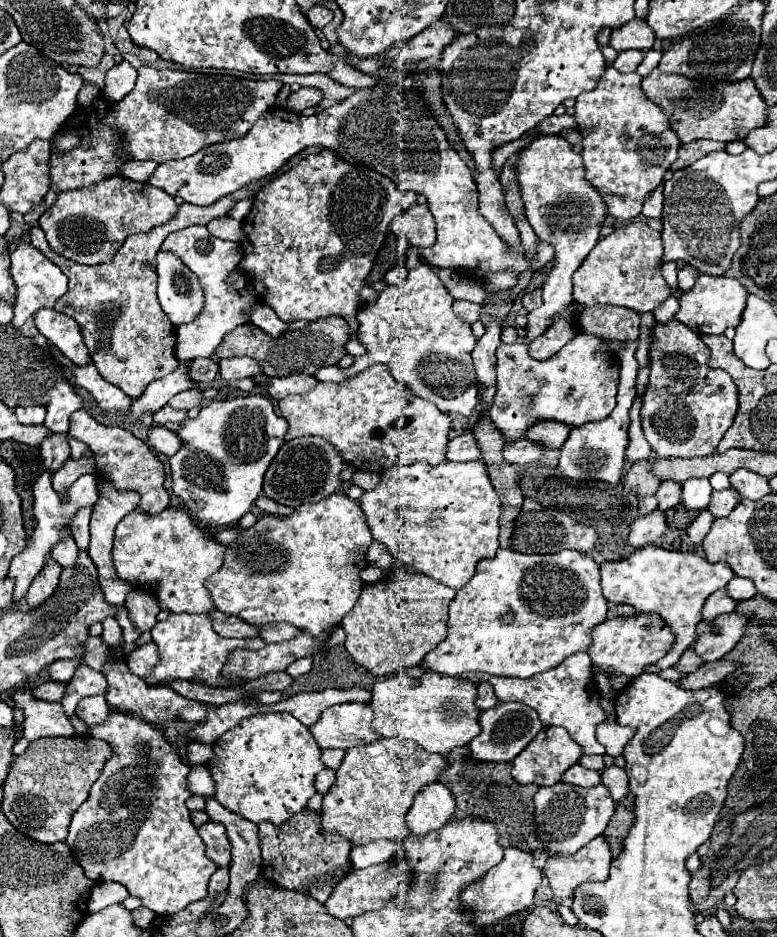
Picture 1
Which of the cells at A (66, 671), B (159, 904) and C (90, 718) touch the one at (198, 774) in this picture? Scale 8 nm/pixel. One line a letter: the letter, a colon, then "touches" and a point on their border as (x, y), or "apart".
A: apart
B: touches (187, 782)
C: apart

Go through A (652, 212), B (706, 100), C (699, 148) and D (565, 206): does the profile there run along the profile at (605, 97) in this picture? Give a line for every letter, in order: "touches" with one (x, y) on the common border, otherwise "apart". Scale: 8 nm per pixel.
A: touches (647, 196)
B: touches (660, 110)
C: touches (676, 158)
D: touches (592, 185)

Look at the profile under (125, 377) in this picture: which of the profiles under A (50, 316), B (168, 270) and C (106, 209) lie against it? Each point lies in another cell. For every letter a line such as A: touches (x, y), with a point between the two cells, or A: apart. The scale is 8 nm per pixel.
A: touches (80, 330)
B: touches (156, 293)
C: touches (116, 251)

